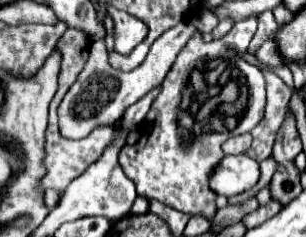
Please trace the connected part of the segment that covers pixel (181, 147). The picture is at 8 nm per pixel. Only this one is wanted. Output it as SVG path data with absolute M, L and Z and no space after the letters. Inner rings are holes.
M256 17L236 23L228 35L210 43L206 43L198 33L178 53L170 73L166 75L166 83L162 83L162 93L156 97L148 117L140 125L138 143L126 145L120 151L122 171L126 173L126 177L134 181L136 193L140 197L156 199L190 217L212 219L216 215L216 193L210 189L208 181L210 173L224 157L222 143L228 137L250 133L264 119L266 87L262 71L238 55L248 51L248 43L254 37L254 33L256 33Z

